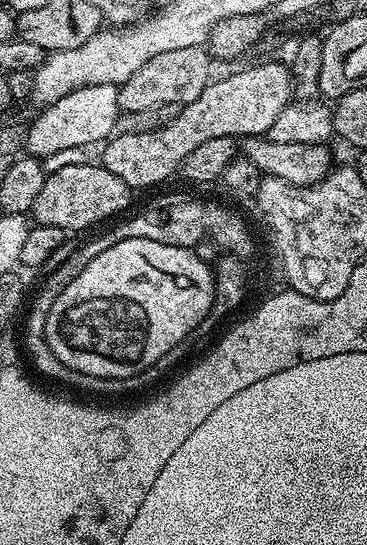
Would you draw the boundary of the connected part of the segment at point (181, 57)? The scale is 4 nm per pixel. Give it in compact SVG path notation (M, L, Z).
M207 47L186 50L166 50L166 54L154 54L139 70L134 70L126 82L118 88L118 106L121 112L150 110L150 106L183 106L194 102L213 79L213 57Z

